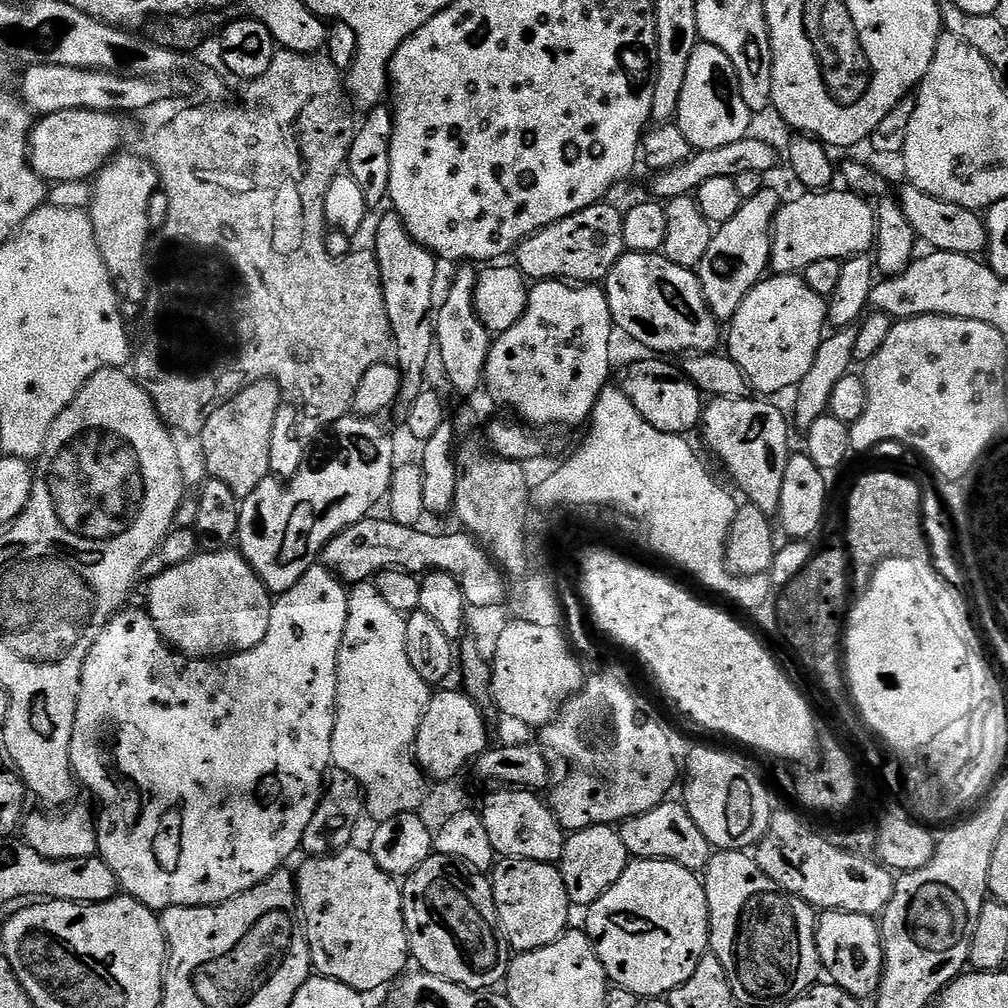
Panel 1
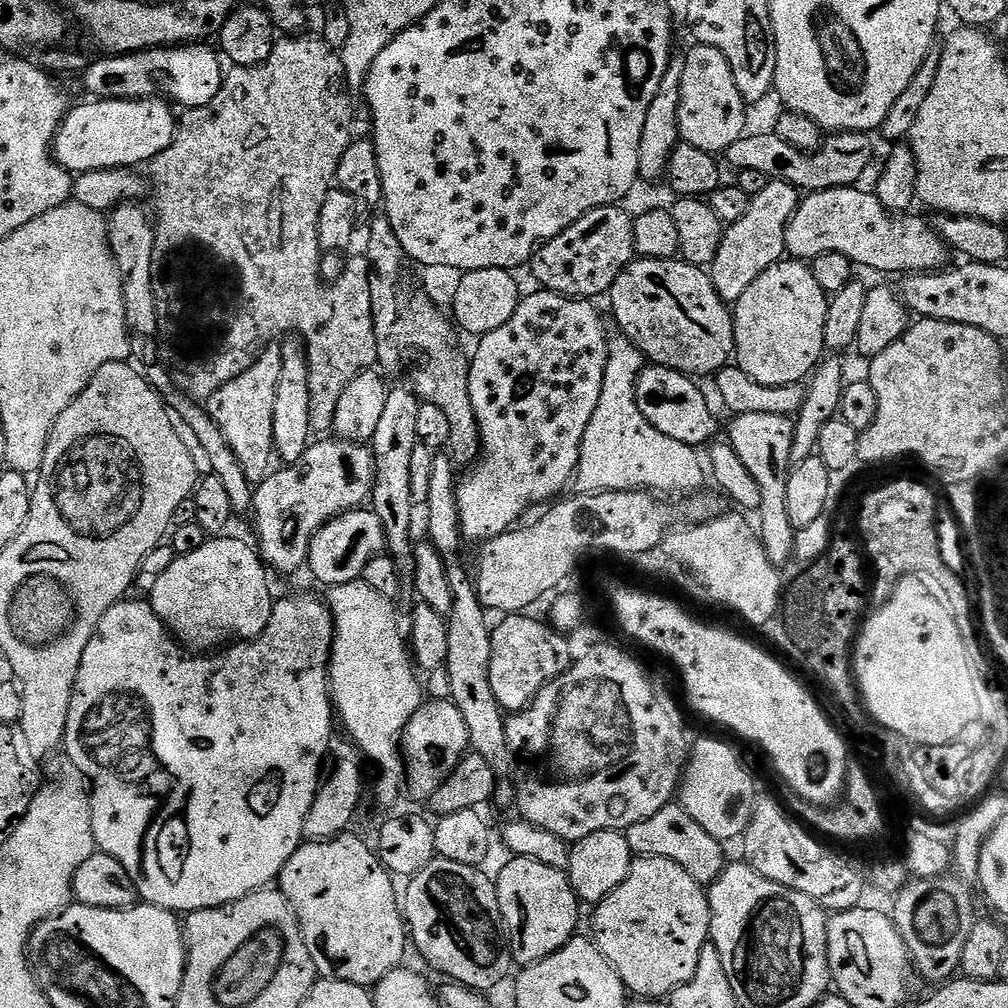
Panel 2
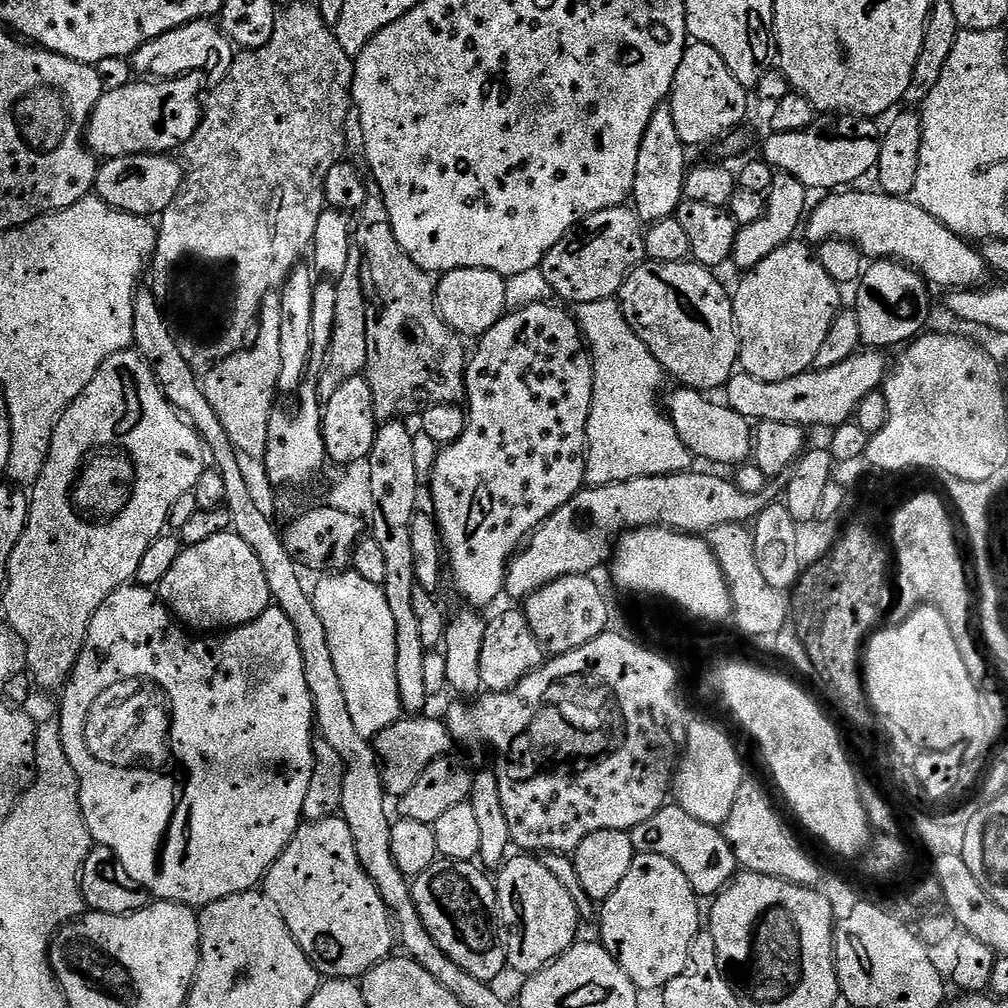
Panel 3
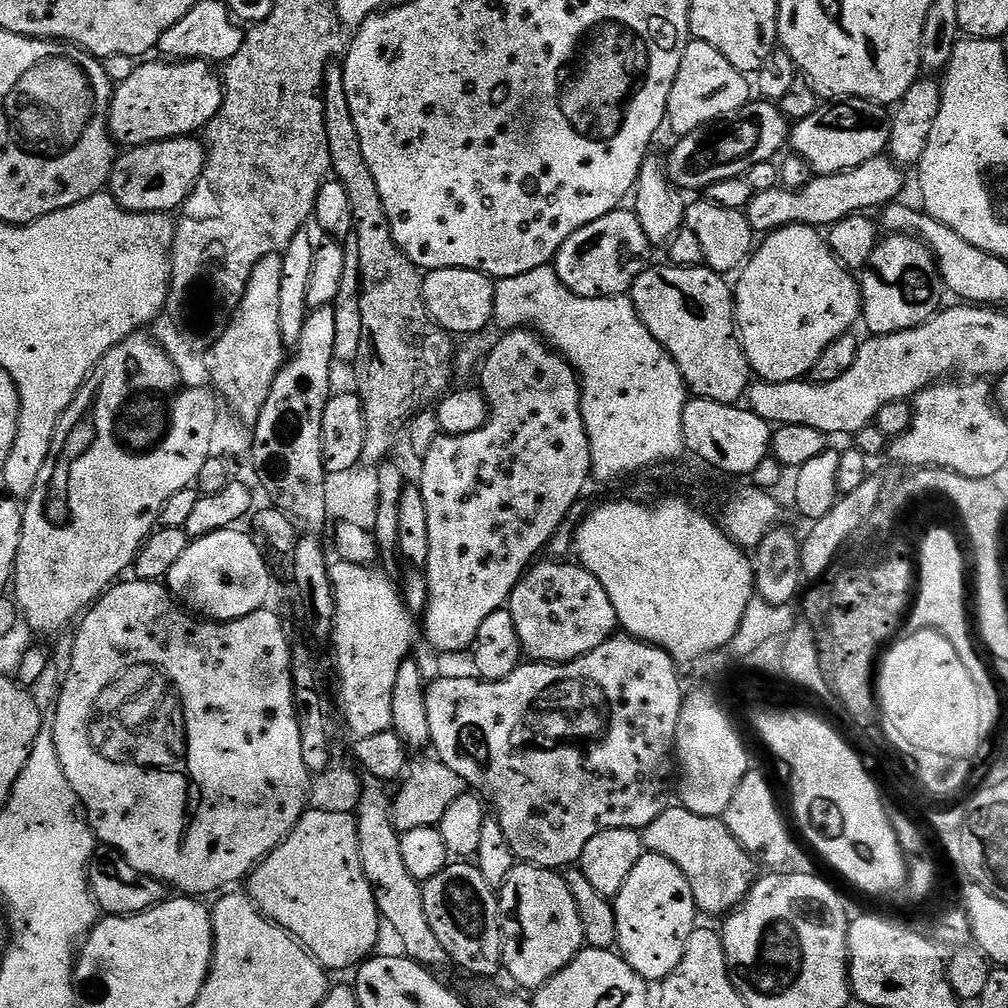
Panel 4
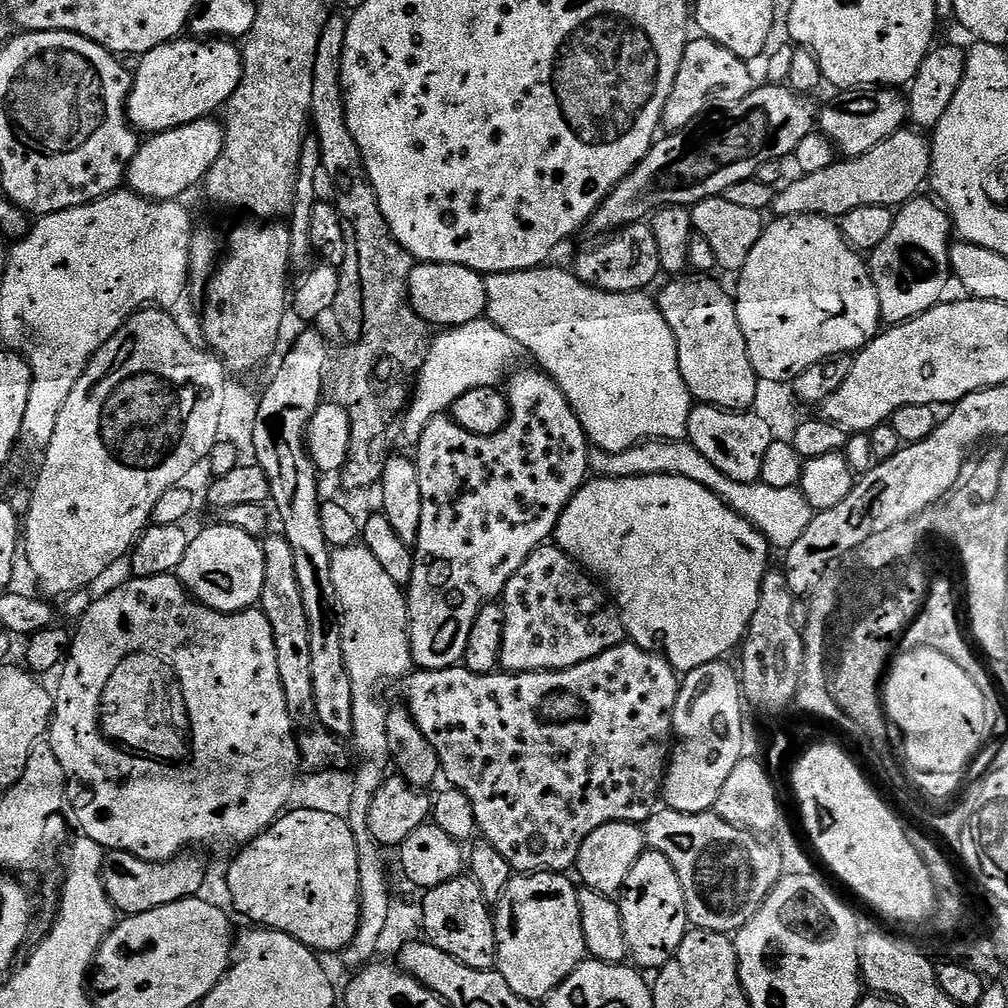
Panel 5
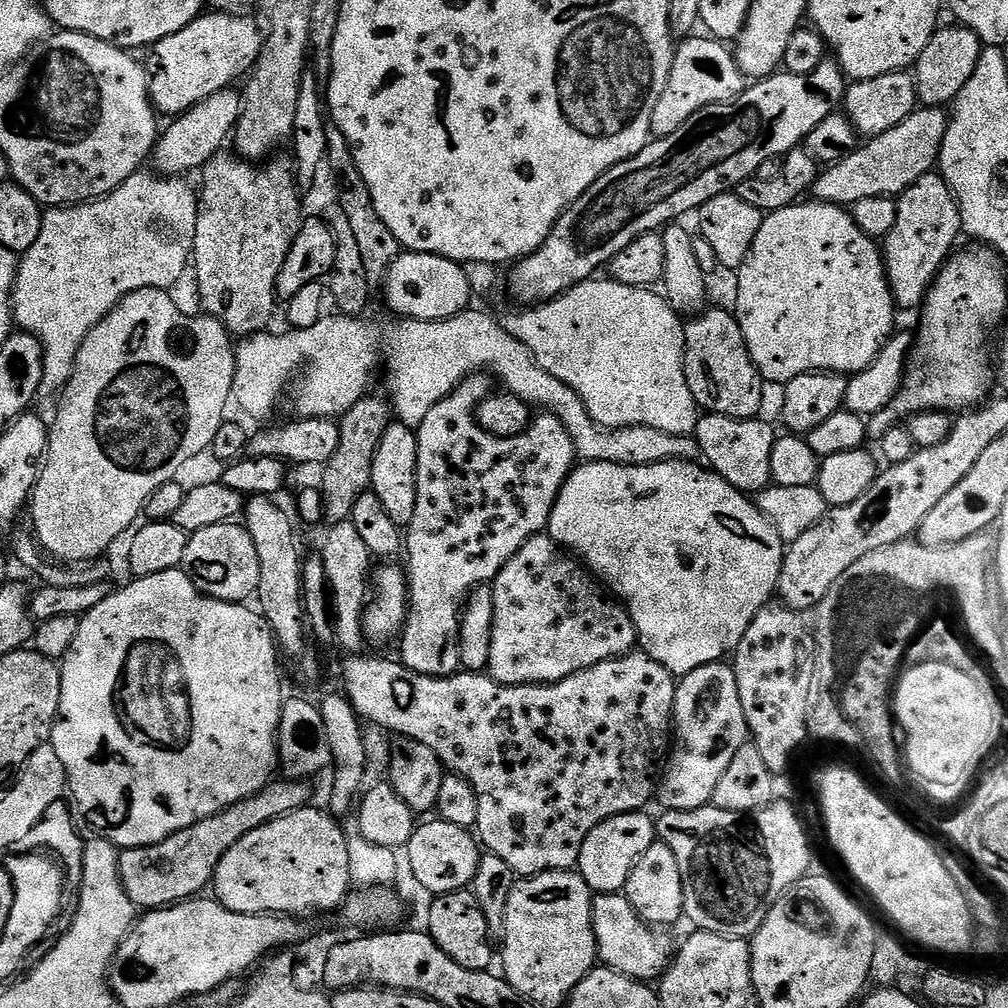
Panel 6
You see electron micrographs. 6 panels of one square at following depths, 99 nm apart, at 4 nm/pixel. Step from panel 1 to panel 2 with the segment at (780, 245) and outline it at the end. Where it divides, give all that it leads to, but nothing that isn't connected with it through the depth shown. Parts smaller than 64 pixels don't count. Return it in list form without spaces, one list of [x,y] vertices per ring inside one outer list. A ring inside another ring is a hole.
[[[860,186],[831,188],[805,195],[786,230],[786,252],[791,259],[811,262],[818,254],[842,254],[852,260],[853,265],[873,268],[876,272],[900,272],[919,274],[939,272],[949,263],[950,249],[931,223],[917,214],[893,214],[882,206],[875,191],[863,192]]]

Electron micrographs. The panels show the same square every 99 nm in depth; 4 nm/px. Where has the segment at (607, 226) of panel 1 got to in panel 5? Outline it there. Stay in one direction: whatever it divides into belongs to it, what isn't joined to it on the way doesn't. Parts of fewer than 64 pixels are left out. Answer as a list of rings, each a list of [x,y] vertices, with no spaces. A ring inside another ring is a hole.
[[[647,223],[628,224],[625,228],[615,231],[601,240],[604,240],[601,244],[596,244],[593,248],[588,248],[576,256],[574,271],[576,277],[584,284],[603,292],[638,292],[647,289],[647,284],[654,283],[656,276],[661,275],[658,242],[654,242],[654,234]]]

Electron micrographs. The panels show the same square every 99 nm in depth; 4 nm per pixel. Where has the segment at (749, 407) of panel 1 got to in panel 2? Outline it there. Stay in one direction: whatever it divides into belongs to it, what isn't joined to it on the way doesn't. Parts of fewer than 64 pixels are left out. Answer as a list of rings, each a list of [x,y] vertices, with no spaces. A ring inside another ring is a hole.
[[[742,414],[731,422],[733,424],[728,428],[727,443],[738,450],[738,458],[742,458],[754,482],[758,482],[758,490],[762,490],[758,535],[761,546],[766,550],[766,558],[770,558],[770,562],[777,566],[792,564],[798,529],[790,522],[790,513],[786,510],[786,486],[792,468],[790,442],[794,442],[794,423],[789,417],[778,414]]]

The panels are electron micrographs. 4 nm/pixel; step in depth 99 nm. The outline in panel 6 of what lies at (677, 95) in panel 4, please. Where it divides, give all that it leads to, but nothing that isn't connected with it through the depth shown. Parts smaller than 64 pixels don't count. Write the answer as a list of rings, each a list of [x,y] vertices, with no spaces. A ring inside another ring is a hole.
[[[700,35],[681,39],[675,45],[666,90],[662,90],[662,98],[658,98],[658,106],[654,106],[654,114],[650,117],[653,137],[674,134],[683,124],[687,124],[691,116],[698,114],[698,110],[715,104],[728,104],[745,90],[746,77],[736,65],[735,55],[729,49],[727,52],[721,41]]]

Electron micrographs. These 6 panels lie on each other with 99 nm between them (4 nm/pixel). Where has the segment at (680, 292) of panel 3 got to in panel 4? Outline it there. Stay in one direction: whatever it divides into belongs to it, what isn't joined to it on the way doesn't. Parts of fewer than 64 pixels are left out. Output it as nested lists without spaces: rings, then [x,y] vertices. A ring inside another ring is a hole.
[[[663,262],[655,268],[644,269],[630,289],[630,299],[636,312],[642,318],[646,330],[658,338],[658,342],[667,348],[672,361],[678,366],[684,383],[693,397],[702,400],[713,400],[723,404],[736,404],[747,393],[750,387],[750,369],[744,357],[744,348],[736,326],[736,309],[734,292],[721,273],[713,272],[707,266],[695,268],[678,268],[671,262]]]

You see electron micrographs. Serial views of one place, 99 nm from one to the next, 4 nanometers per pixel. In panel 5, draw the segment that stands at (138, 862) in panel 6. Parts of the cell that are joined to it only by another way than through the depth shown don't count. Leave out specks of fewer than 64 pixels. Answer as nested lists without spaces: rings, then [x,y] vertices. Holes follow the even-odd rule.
[[[105,851],[100,876],[116,912],[124,916],[137,916],[158,910],[158,906],[170,906],[170,902],[199,897],[200,887],[204,884],[204,860],[200,856],[188,855],[192,854],[159,861],[143,860],[129,852]]]

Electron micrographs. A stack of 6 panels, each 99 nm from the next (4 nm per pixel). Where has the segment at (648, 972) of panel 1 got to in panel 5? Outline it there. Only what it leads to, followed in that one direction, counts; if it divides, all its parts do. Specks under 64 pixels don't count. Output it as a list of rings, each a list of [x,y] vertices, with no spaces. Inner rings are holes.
[[[643,852],[626,878],[618,903],[631,959],[636,959],[635,963],[641,969],[663,968],[678,950],[678,946],[682,946],[682,938],[690,931],[682,882],[678,882],[678,874],[674,866],[670,866],[670,858],[661,852]]]

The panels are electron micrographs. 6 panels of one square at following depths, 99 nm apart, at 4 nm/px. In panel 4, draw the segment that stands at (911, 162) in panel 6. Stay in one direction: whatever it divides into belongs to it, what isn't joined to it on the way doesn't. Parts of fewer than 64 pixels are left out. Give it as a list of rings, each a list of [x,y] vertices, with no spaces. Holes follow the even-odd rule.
[[[877,154],[854,168],[848,168],[844,172],[835,172],[833,176],[813,175],[803,188],[777,186],[755,193],[748,201],[746,209],[753,233],[767,234],[775,229],[783,228],[785,224],[831,226],[843,216],[872,210],[868,208],[880,210],[899,201],[900,191],[904,188],[904,176],[900,173],[903,171],[895,160],[883,155]]]

